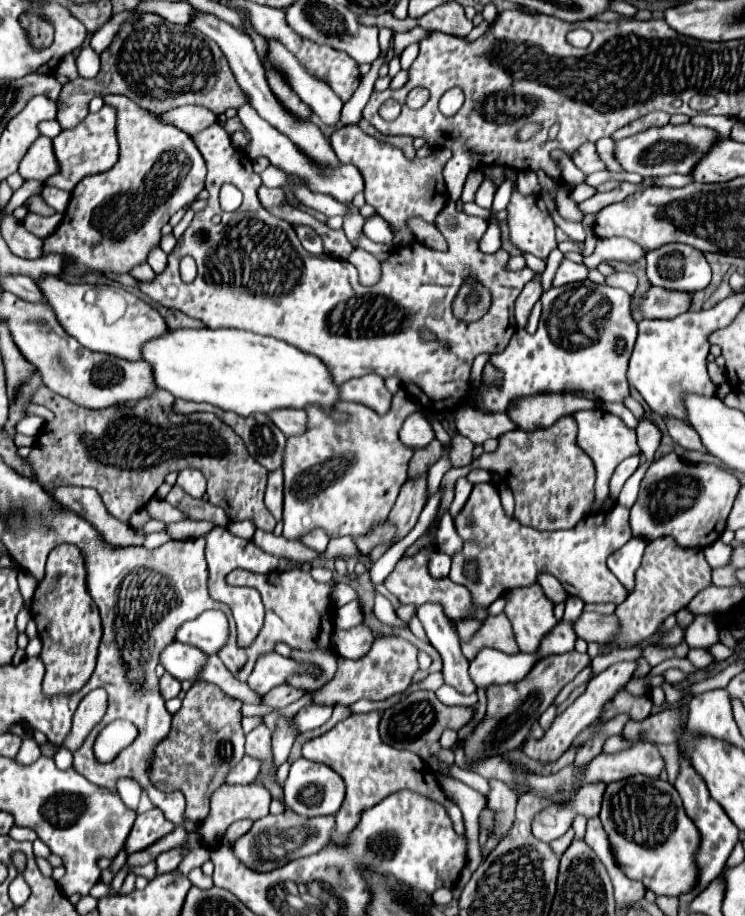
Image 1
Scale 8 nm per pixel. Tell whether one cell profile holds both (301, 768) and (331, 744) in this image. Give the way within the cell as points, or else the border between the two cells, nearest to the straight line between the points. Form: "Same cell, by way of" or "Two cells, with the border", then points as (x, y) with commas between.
Two cells, with the border (302, 756), (310, 761), (328, 765), (330, 769), (333, 769), (333, 772), (336, 772), (344, 780), (346, 786), (344, 802), (335, 816)

